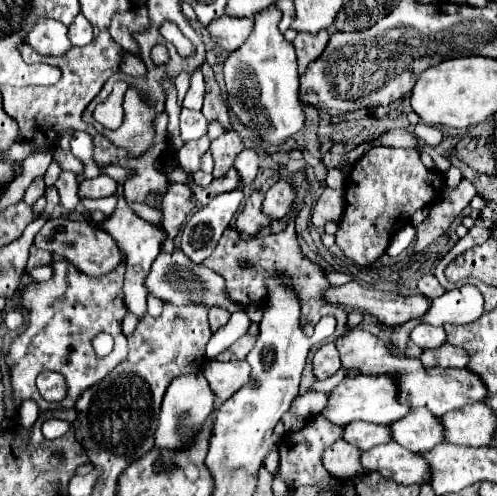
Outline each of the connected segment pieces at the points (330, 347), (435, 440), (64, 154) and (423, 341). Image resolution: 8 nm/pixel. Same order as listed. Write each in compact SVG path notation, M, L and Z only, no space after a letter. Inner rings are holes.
M335 342L323 344L313 358L313 374L317 376L317 380L325 380L325 378L333 376L339 370L339 366L341 366L341 360L339 360Z
M413 408L403 420L391 424L393 440L411 452L429 452L437 444L445 442L445 430L439 424L439 418L433 416L427 408Z
M55 148L52 152L52 160L57 162L62 170L71 171L76 174L82 173L84 169L84 164L78 158L73 156L72 152L61 150L61 148Z
M417 324L411 332L411 340L421 348L441 348L441 344L447 342L445 330L437 328L437 326L429 326L429 324Z

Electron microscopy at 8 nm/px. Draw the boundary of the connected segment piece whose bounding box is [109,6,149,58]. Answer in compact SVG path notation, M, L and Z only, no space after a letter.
M137 6L125 14L115 14L111 19L109 32L113 40L117 44L121 44L121 48L125 48L127 52L141 58L141 52L137 52L137 40L133 40L133 36L137 32L143 32L145 28L149 28L147 8Z

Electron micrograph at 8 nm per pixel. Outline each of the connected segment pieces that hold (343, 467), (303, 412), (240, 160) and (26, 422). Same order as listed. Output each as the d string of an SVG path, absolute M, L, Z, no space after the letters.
M337 440L323 454L323 466L333 474L345 480L345 476L359 476L361 468L361 450L345 440Z
M307 392L305 396L299 396L293 404L291 404L291 412L303 416L303 418L311 418L311 416L317 416L325 404L329 400L329 394L323 394L323 392Z
M245 148L237 158L235 158L235 168L241 174L241 186L247 186L255 180L257 170L259 170L259 154L255 148Z
M25 400L23 402L23 406L19 408L19 424L21 426L25 426L25 428L29 428L29 426L33 426L33 422L37 420L37 414L39 414L39 408L37 408L37 402L35 400Z

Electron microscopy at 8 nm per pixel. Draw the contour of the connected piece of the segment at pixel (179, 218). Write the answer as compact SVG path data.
M171 184L165 198L163 198L163 228L169 232L169 238L173 240L179 232L179 226L183 224L185 216L195 208L189 204L191 190L187 184Z

